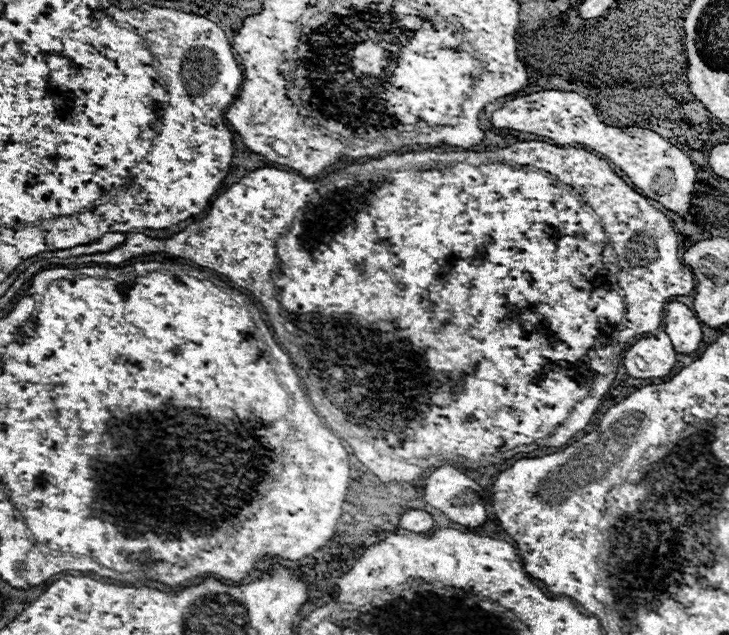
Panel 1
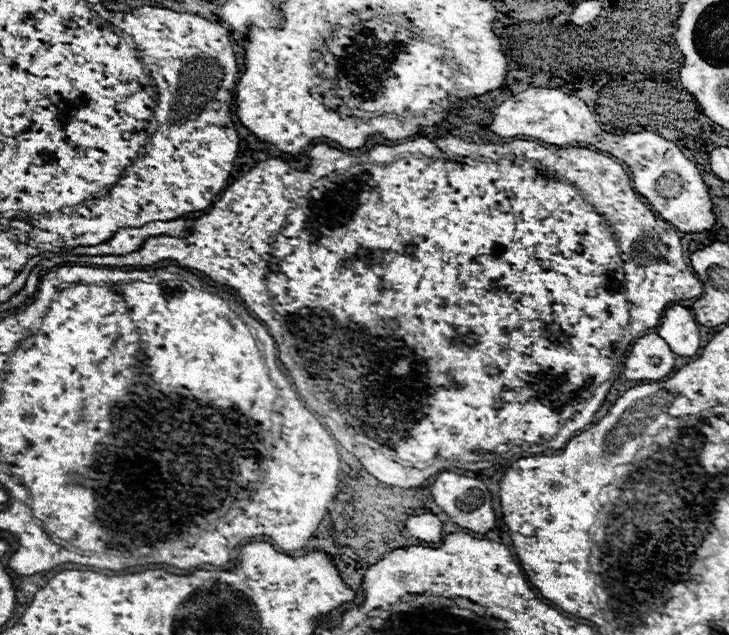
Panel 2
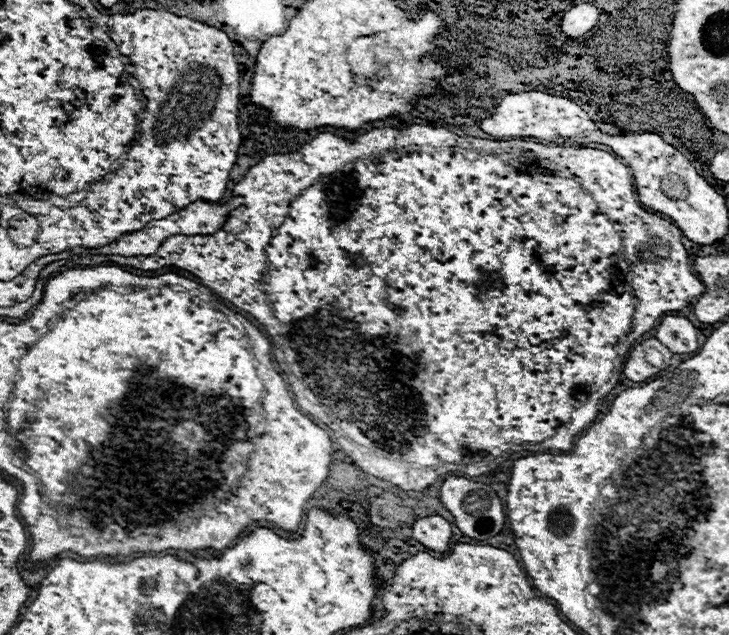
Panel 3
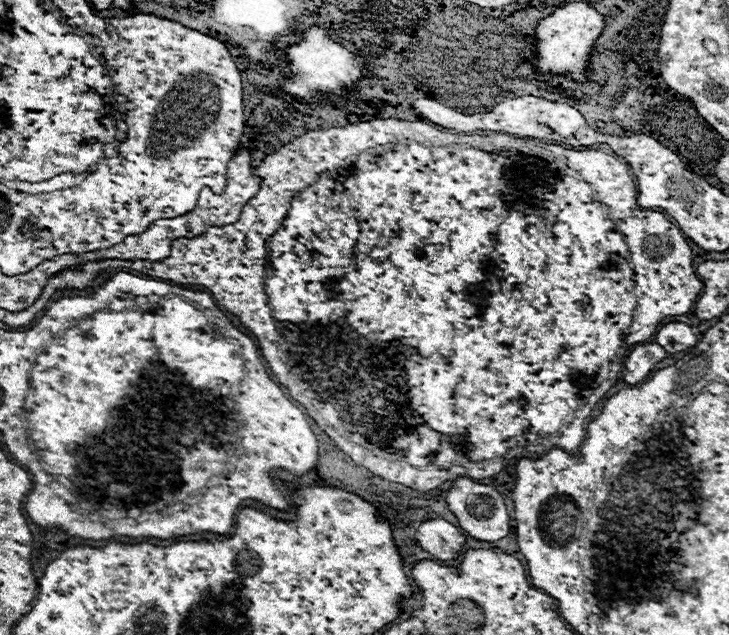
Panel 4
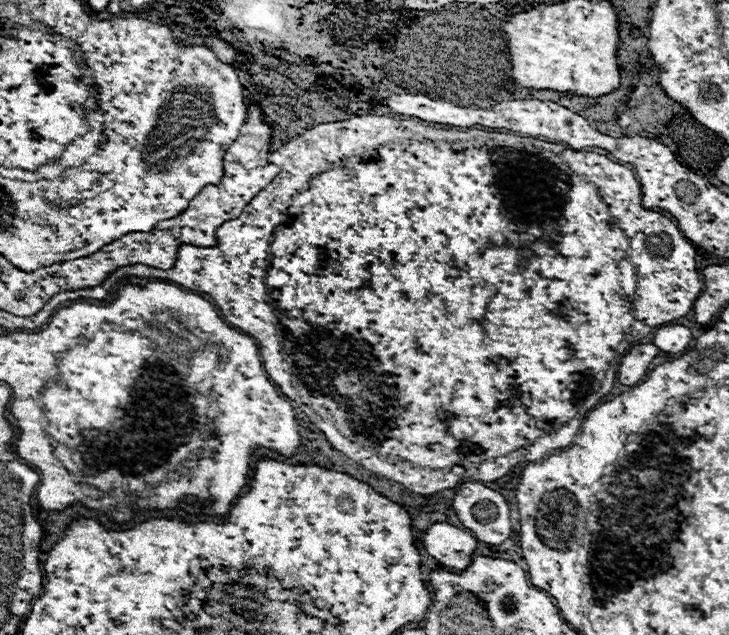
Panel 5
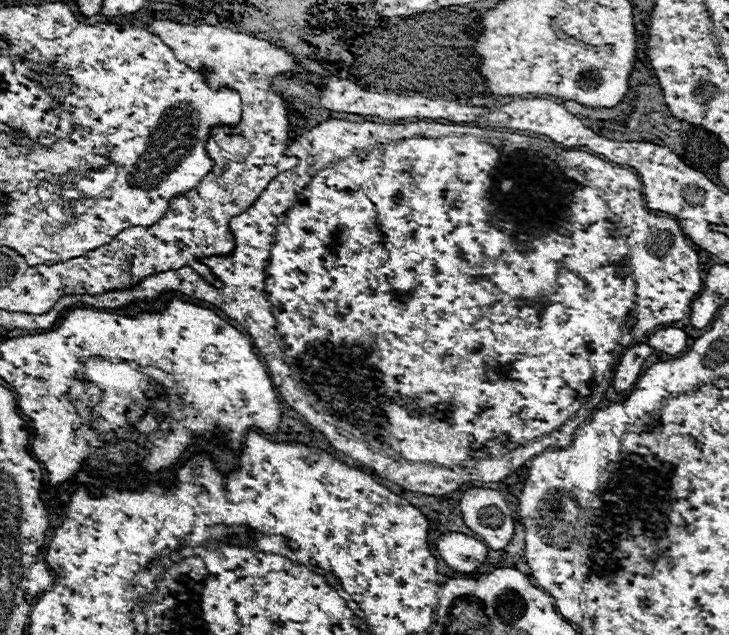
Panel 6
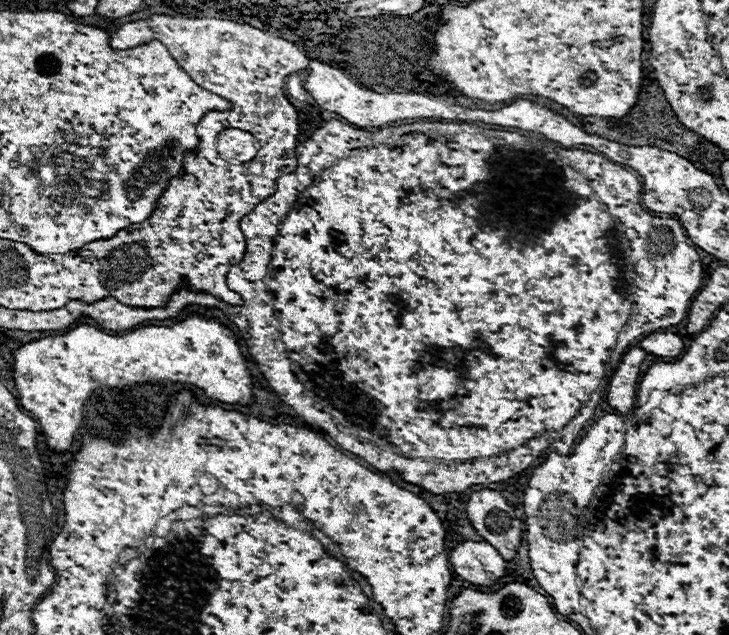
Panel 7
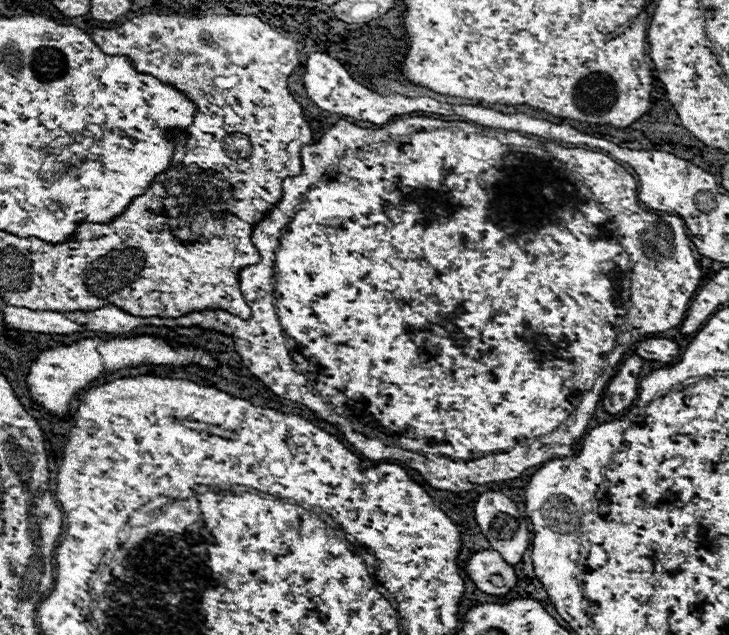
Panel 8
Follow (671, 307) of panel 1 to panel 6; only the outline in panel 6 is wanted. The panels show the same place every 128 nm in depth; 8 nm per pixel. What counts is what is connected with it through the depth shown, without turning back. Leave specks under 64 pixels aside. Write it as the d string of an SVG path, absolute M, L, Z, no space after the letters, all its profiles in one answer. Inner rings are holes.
M666 328L666 330L658 330L648 338L648 344L664 354L680 354L686 350L688 346L688 336L684 330L680 328Z

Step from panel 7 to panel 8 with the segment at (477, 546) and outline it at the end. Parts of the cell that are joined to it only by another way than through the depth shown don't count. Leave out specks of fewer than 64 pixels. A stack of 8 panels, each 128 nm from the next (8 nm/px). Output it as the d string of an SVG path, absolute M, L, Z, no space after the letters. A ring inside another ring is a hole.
M478 550L466 560L464 572L476 584L478 590L490 596L506 596L516 584L516 574L510 564L504 562L496 550Z

